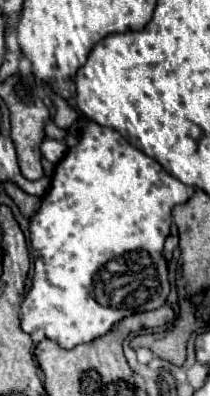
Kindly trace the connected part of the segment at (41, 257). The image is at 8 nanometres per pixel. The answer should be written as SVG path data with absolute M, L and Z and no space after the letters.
M86 121L86 127L80 133L78 145L68 149L64 159L56 165L50 191L42 199L42 205L40 205L38 213L30 219L30 243L32 243L32 257L34 257L34 277L32 277L30 291L26 293L26 297L22 301L22 329L32 337L34 343L38 343L47 337L58 341L64 349L72 349L80 343L92 343L100 335L108 333L114 323L118 323L120 319L124 319L128 315L162 307L166 303L168 293L170 293L168 265L166 265L166 259L162 255L162 247L164 247L166 235L170 233L172 207L176 203L188 201L192 197L192 193L194 193L194 187L188 187L188 185L180 183L176 177L172 177L168 171L164 171L160 167L160 163L156 163L152 157L144 155L140 149L132 147L118 131L102 127L102 125L92 123L92 121Z

